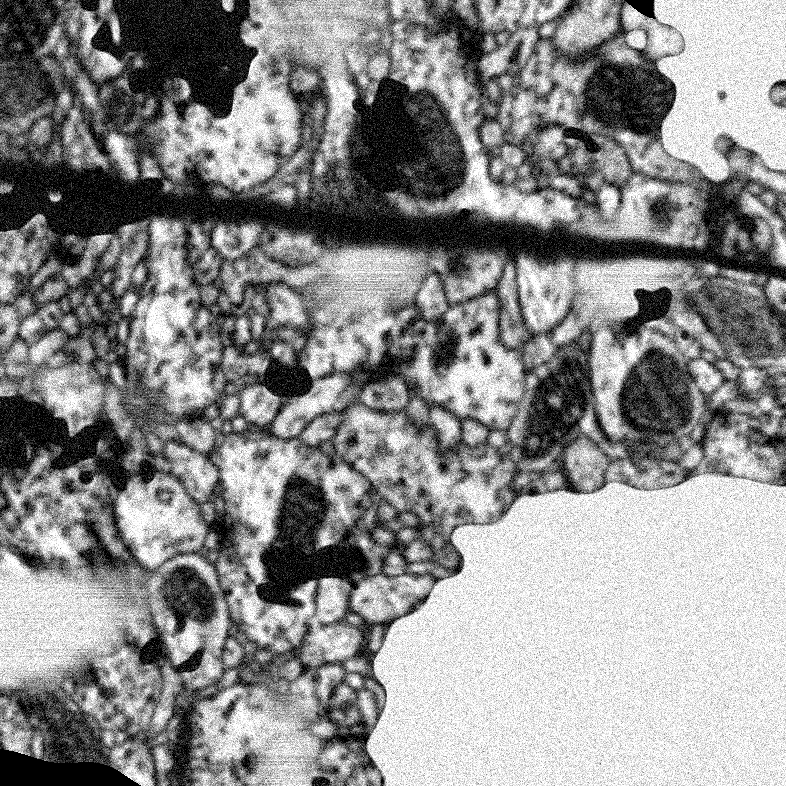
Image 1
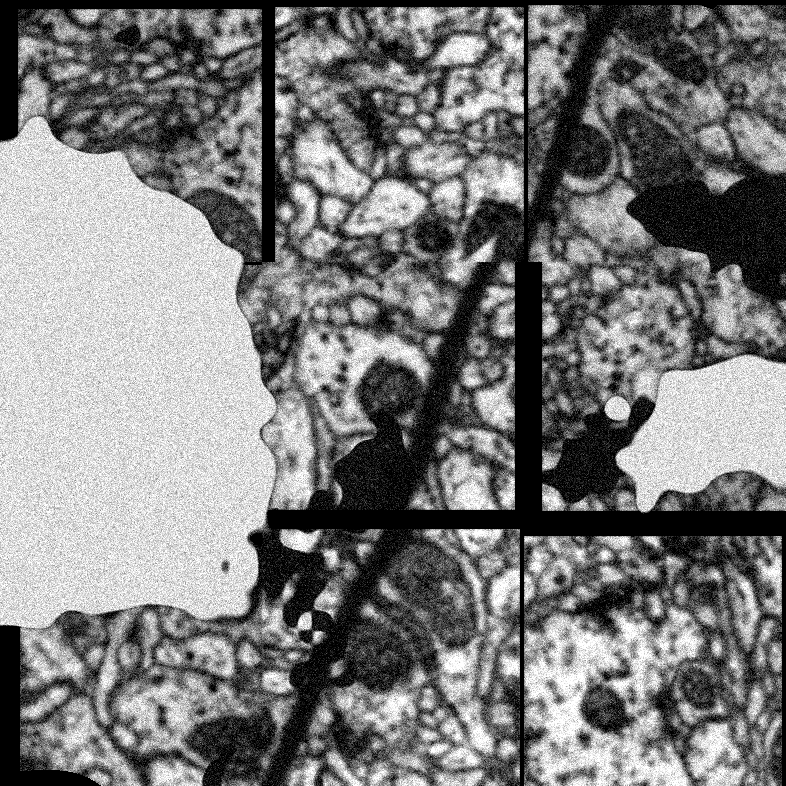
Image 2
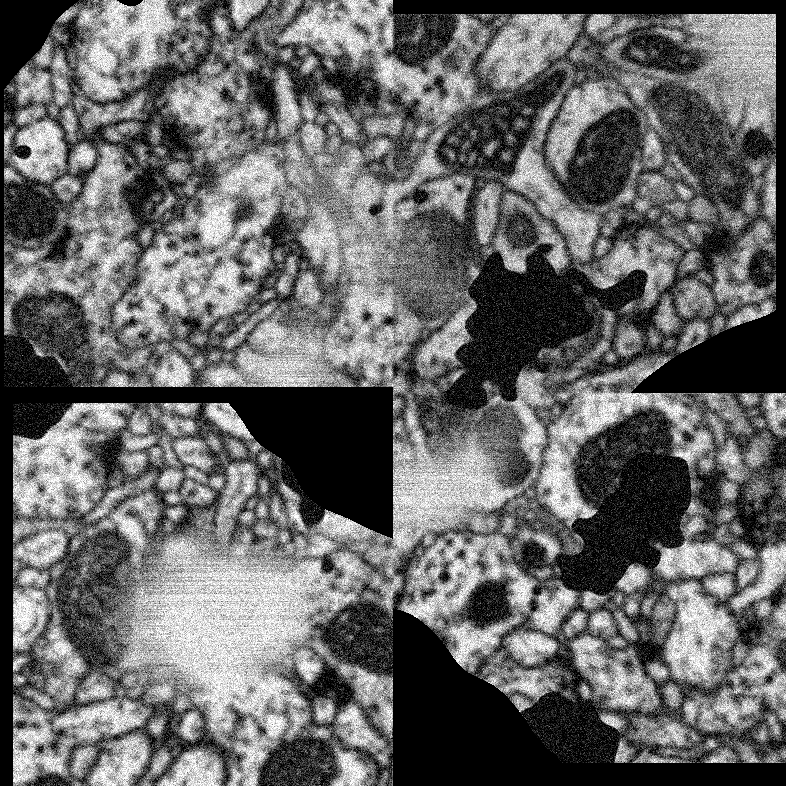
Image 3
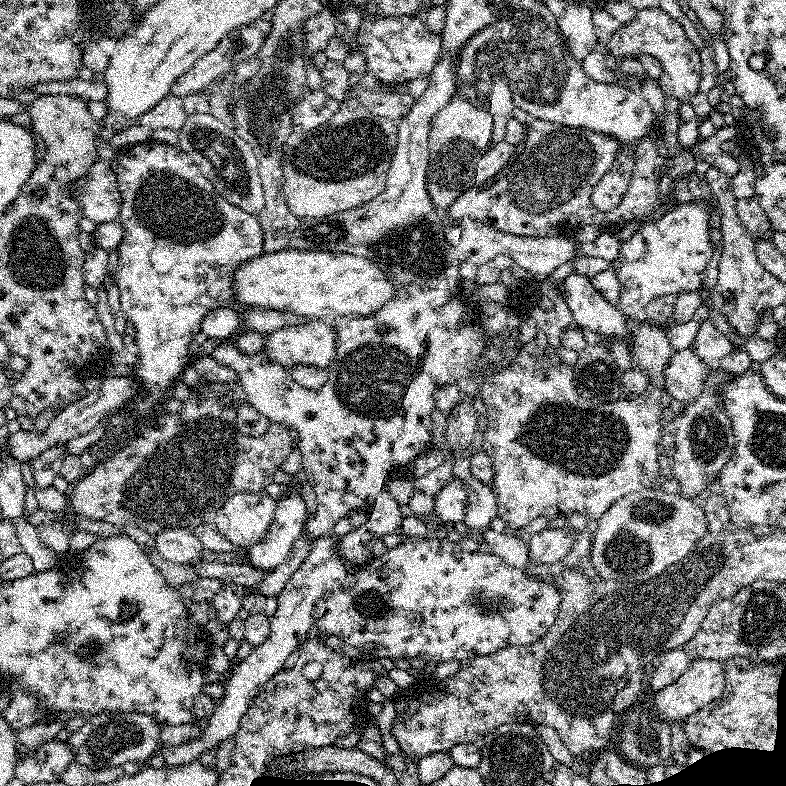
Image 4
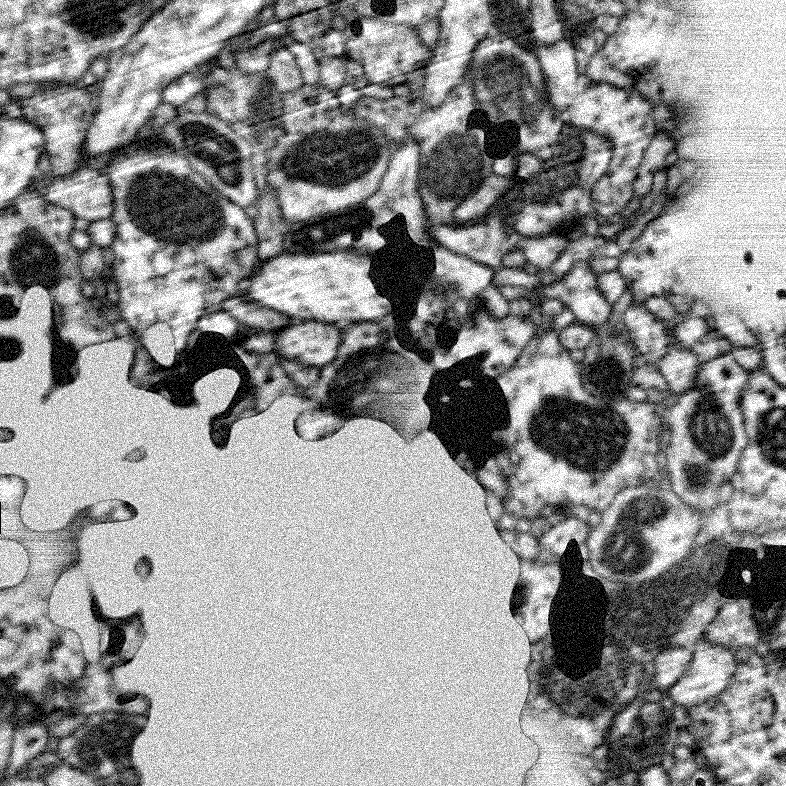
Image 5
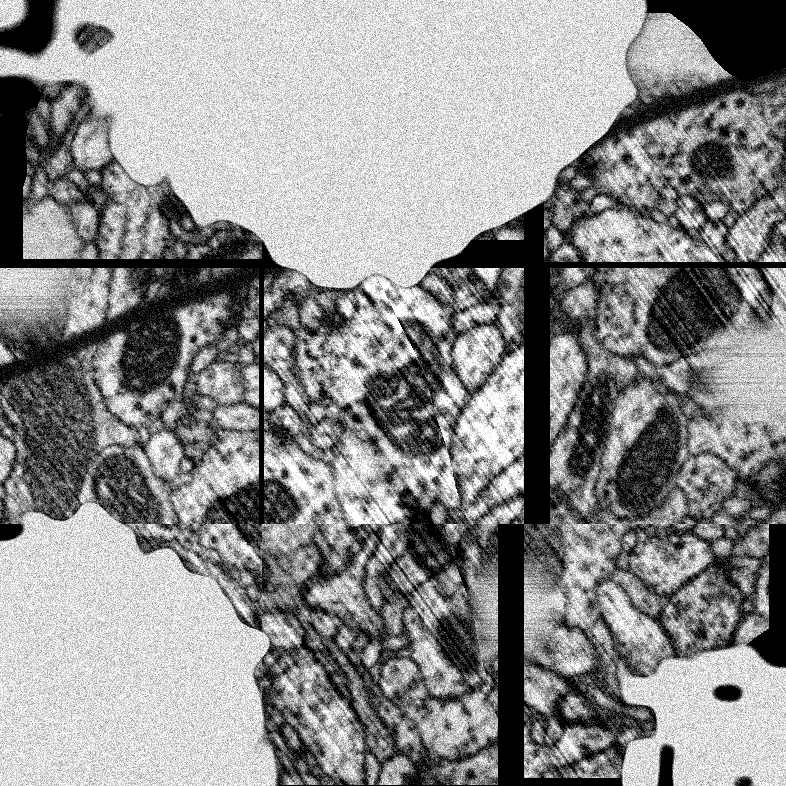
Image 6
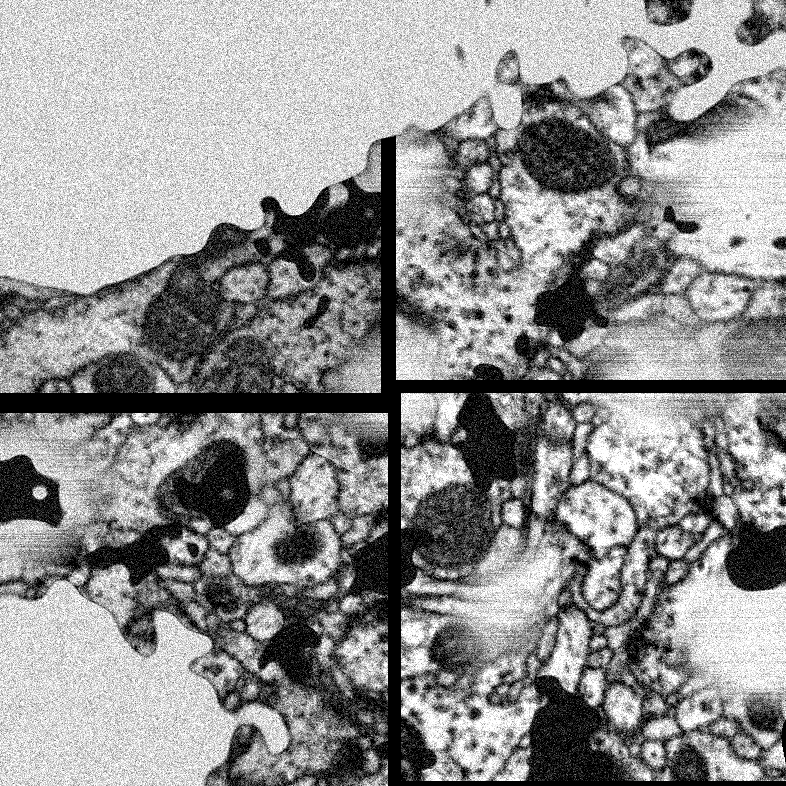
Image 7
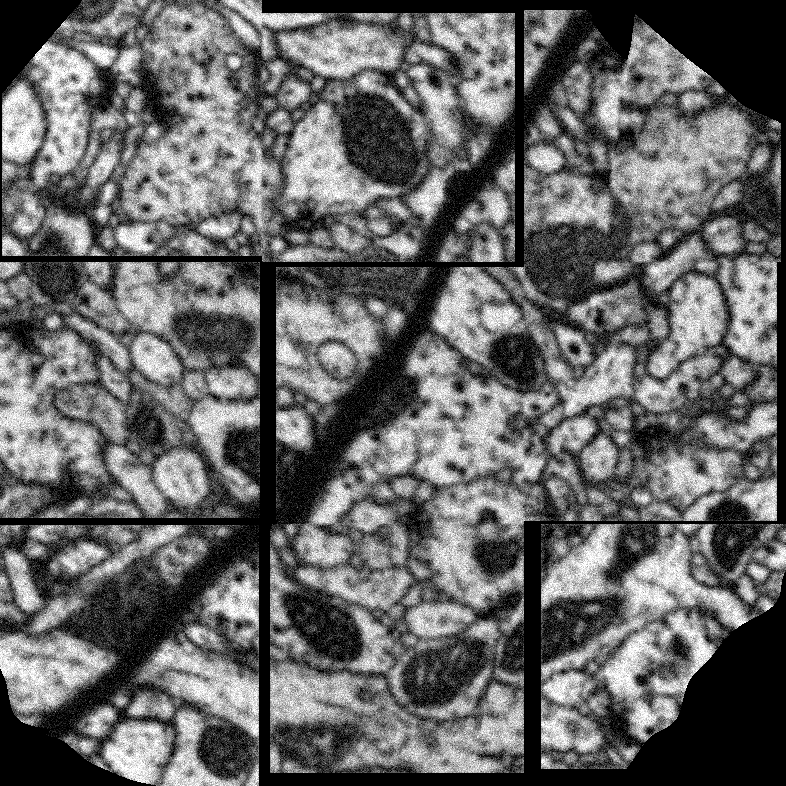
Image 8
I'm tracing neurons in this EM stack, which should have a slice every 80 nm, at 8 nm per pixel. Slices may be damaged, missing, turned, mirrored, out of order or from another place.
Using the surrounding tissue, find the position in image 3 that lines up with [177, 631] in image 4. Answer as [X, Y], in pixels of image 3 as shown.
[370, 82]

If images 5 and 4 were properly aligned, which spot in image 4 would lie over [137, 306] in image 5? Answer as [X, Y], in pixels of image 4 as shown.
[140, 303]

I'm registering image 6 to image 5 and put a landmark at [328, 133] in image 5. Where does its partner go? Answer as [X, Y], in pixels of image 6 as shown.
[669, 484]

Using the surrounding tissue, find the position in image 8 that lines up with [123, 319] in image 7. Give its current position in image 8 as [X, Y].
[275, 695]

